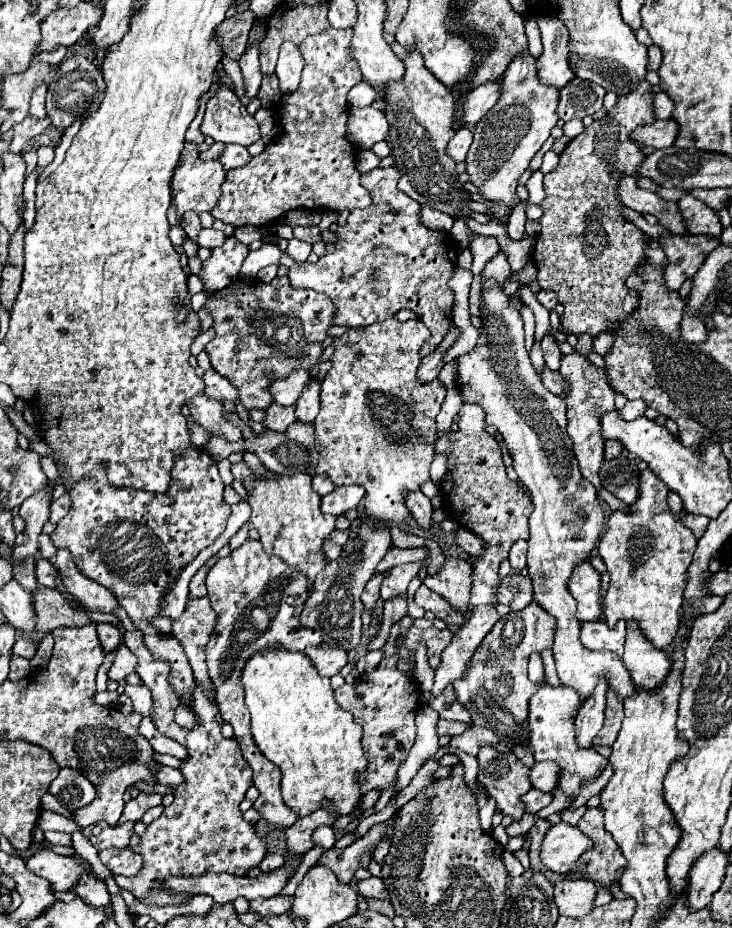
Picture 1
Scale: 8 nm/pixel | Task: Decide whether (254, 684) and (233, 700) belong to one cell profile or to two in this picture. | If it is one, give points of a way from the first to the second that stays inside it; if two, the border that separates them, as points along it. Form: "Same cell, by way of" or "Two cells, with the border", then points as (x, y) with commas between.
Two cells, with the border (253, 735), (250, 727), (250, 715), (247, 706), (245, 706), (244, 688), (240, 683), (240, 673), (242, 673), (243, 666), (248, 657), (268, 647)

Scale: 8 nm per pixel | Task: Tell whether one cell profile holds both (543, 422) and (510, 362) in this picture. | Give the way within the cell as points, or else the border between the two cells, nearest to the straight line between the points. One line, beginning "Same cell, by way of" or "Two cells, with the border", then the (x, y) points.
Same cell, by way of (517, 395)

